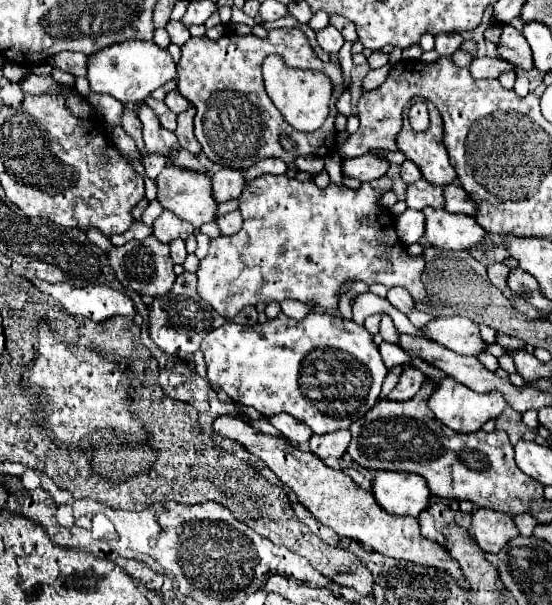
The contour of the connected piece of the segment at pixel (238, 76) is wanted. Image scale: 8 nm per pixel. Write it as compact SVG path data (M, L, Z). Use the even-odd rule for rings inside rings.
M277 28L269 30L265 38L253 34L239 36L227 32L219 40L209 40L207 36L191 38L181 48L181 60L177 62L177 90L195 106L195 136L197 140L209 140L209 160L235 170L247 170L259 160L281 158L285 164L295 162L299 156L325 158L337 148L337 130L333 120L337 116L335 102L345 92L343 70L337 58L321 62L311 50L307 36L299 28ZM269 54L281 54L293 68L313 68L323 70L333 82L333 100L325 124L315 132L299 132L285 122L281 112L275 108L265 92L261 62ZM279 134L287 134L297 140L297 150L285 152L279 146Z

